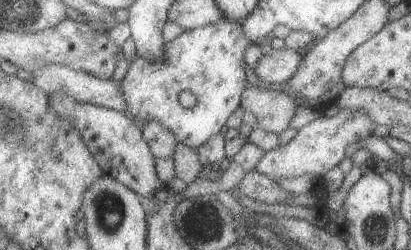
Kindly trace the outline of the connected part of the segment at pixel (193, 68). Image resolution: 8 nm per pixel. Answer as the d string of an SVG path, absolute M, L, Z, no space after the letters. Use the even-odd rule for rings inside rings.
M225 17L205 28L185 29L179 38L166 42L163 61L151 62L137 54L133 62L127 61L126 73L120 80L123 94L127 98L125 112L140 126L147 126L151 120L161 122L161 126L167 126L175 134L178 142L183 142L197 151L209 138L219 135L227 120L242 106L242 96L245 88L249 86L245 74L247 64L243 56L251 44L253 42L247 38L242 22L232 22ZM183 91L188 91L196 97L197 102L193 108L183 108L183 104L179 102L179 94Z

